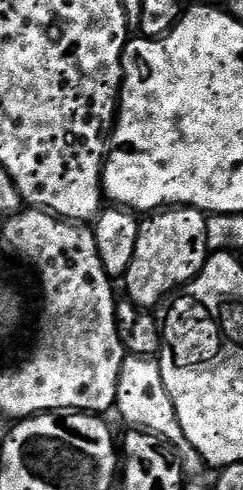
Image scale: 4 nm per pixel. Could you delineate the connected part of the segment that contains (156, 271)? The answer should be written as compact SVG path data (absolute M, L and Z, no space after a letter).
M168 207L145 216L140 223L134 259L122 278L122 285L128 292L125 293L127 300L152 311L160 300L171 298L177 290L193 281L210 256L206 243L207 222L208 217L199 209L187 207Z

